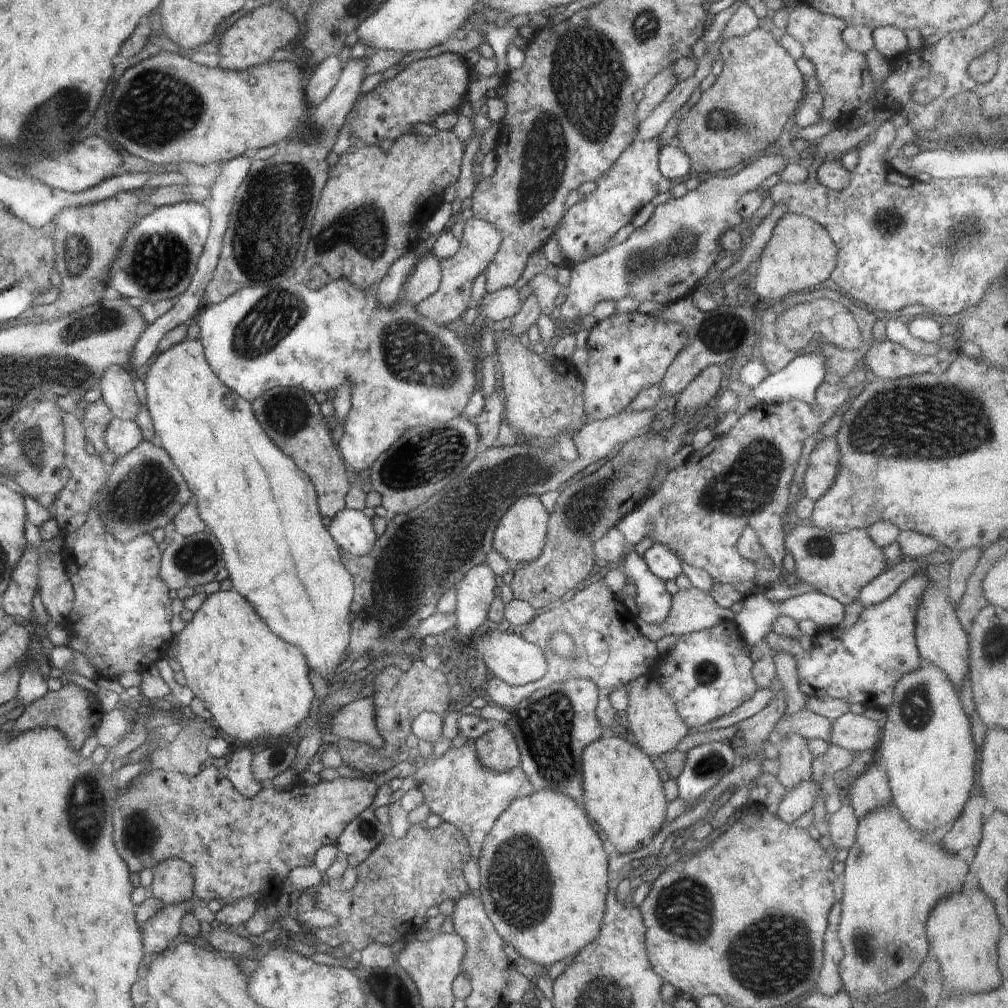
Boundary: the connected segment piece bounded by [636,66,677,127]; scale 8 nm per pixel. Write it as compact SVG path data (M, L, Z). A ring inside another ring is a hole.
M666 66L664 70L660 70L644 88L644 97L637 104L636 108L636 126L638 127L642 121L646 120L652 110L661 102L666 100L668 93L676 84L676 76L672 66Z

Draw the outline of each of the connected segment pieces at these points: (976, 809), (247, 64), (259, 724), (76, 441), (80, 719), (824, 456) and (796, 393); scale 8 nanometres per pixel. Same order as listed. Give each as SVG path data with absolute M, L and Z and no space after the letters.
M981 791L972 794L966 802L960 818L954 822L954 826L942 836L942 846L946 852L956 854L958 850L976 848L982 838L982 808L986 798Z
M270 4L259 5L252 12L242 16L223 33L220 46L214 45L216 52L220 52L220 66L224 70L248 70L256 68L272 59L272 54L279 48L285 48L300 32L298 21L290 12L276 9Z
M234 588L207 595L172 643L177 644L173 658L180 664L188 688L204 703L212 714L211 724L227 739L286 741L287 733L308 716L314 689L304 654L270 632Z
M62 412L63 425L66 426L66 460L68 460L68 472L71 478L66 486L60 491L59 499L54 504L52 518L58 523L62 534L76 532L88 518L88 513L93 504L93 499L100 492L100 488L108 480L108 464L102 461L99 454L88 454L86 452L86 437L81 417L76 413Z
M73 683L64 684L59 691L48 691L42 698L32 701L22 715L5 728L11 732L10 736L36 728L58 728L71 742L72 748L80 751L88 736L94 735L99 728L103 713L95 693Z
M835 437L817 440L818 444L809 455L809 467L804 473L805 494L816 502L832 486L838 466L840 466L840 450Z
M804 352L782 370L770 373L766 380L752 388L751 393L762 405L784 404L794 399L810 404L826 373L826 360L822 352Z

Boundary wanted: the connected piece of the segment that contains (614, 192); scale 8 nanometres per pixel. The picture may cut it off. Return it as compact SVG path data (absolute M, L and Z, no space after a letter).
M634 139L604 177L597 182L596 190L565 212L562 226L554 231L553 236L556 236L567 264L582 262L586 260L586 256L594 254L596 250L600 251L622 226L632 223L636 212L642 206L648 204L657 194L670 191L670 179L659 169L661 147L657 139Z

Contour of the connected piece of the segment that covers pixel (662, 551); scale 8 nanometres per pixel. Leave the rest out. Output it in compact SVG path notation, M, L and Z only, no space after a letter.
M653 543L643 554L650 572L660 580L676 580L682 574L681 559L666 544Z

